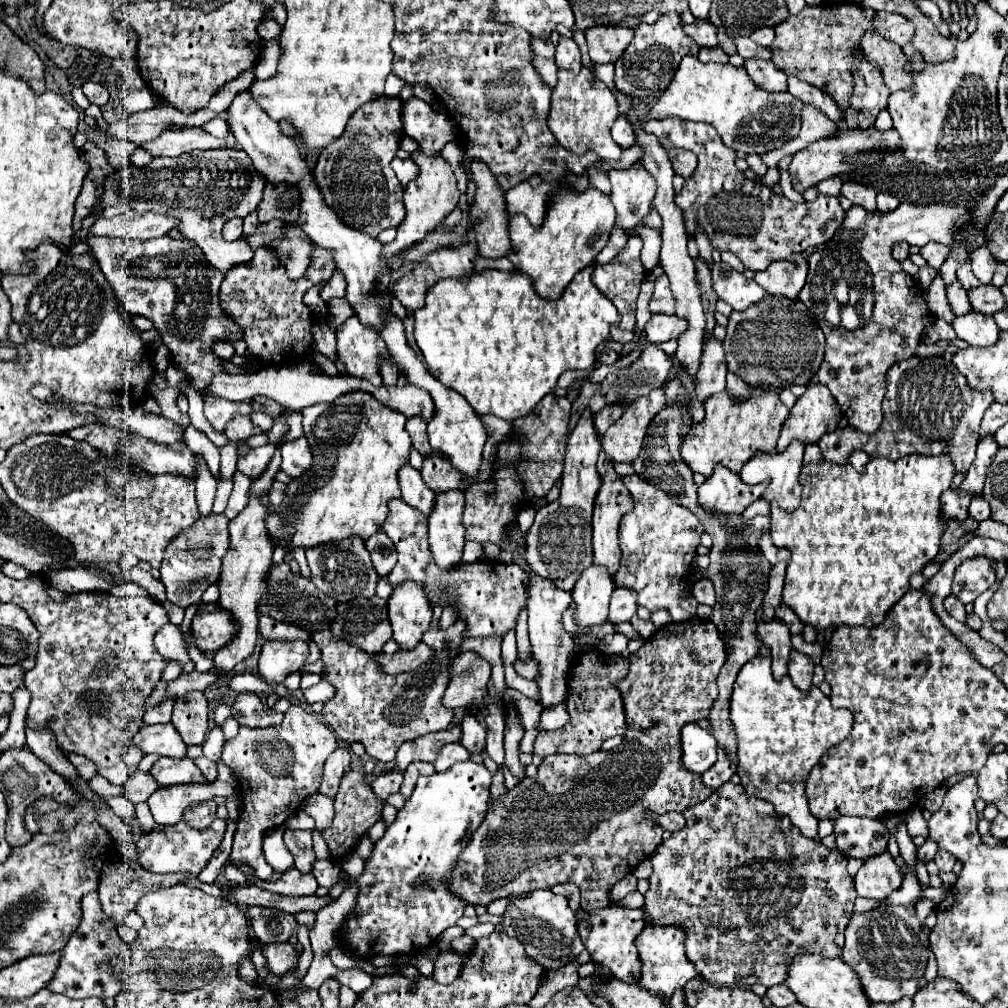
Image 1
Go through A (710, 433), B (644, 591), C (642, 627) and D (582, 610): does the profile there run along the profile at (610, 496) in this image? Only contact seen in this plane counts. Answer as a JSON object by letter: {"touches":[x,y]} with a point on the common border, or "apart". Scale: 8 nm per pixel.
{"A":"apart","B":{"touches":[620,522]},"C":"apart","D":{"touches":[604,569]}}

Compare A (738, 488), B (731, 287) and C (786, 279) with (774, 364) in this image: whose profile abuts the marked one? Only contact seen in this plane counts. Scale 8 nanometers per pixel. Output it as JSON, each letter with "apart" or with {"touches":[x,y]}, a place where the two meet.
{"A":"apart","B":{"touches":[750,306]},"C":{"touches":[790,299]}}

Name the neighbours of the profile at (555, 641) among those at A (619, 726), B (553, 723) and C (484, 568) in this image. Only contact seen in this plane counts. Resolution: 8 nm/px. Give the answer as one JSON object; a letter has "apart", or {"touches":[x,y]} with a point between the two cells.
{"A":{"touches":[568,677]},"B":{"touches":[555,703]},"C":{"touches":[525,590]}}

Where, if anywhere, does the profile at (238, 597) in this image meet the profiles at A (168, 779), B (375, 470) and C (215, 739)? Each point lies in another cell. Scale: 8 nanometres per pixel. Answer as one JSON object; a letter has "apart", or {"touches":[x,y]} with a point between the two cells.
{"A":"apart","B":{"touches":[268,529]},"C":"apart"}

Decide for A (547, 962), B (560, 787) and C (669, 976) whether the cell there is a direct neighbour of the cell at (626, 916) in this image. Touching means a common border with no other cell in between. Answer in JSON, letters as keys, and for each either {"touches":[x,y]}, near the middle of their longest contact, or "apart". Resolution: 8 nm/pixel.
{"A":{"touches":[579,936]},"B":{"touches":[598,908]},"C":{"touches":[637,953]}}

